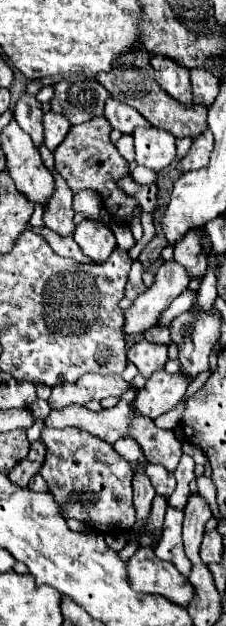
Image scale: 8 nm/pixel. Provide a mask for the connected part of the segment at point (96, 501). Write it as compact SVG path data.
M67 427L49 429L41 433L41 441L47 445L45 465L41 477L49 485L49 493L61 509L65 519L77 519L93 527L103 535L123 535L135 523L133 511L133 467L123 459L113 445L97 439L95 435Z

